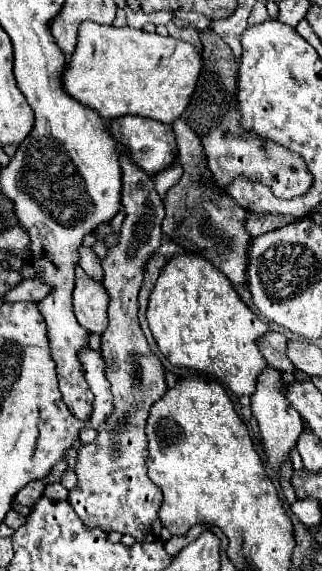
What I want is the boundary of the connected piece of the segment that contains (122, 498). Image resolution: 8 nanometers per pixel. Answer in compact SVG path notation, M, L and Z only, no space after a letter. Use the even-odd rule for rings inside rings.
M126 155L120 157L120 165L124 183L122 205L126 211L126 219L120 229L118 245L108 249L108 255L102 261L102 285L110 295L110 325L102 333L102 357L106 363L106 379L112 385L114 413L102 427L98 427L96 441L84 445L78 451L78 485L70 491L68 501L86 525L98 527L104 533L118 531L122 535L132 535L140 543L152 543L160 539L162 529L162 523L158 519L162 491L146 475L148 437L144 433L144 427L152 403L156 403L166 393L166 381L164 367L160 359L152 353L140 329L136 299L144 275L142 267L162 241L160 223L164 219L164 205L148 173L140 171Z

